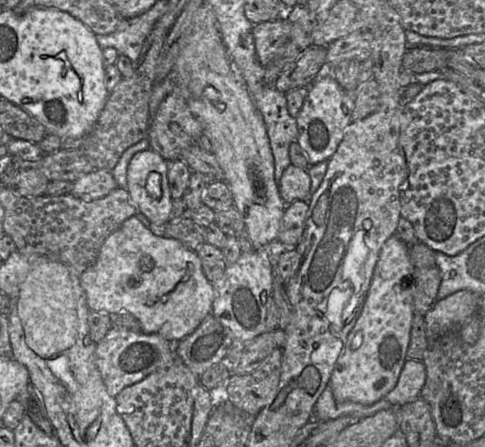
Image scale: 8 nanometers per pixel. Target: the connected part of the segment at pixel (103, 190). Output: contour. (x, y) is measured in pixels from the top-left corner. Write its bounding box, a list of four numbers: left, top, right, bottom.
[70,169,118,202]

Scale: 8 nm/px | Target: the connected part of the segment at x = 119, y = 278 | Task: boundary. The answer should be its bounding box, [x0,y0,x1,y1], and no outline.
[80,216,215,343]

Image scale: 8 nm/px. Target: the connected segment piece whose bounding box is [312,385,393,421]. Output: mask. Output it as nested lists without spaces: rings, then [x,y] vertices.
[[[327,385],[315,403],[312,420],[327,421],[344,415],[364,418],[390,407],[393,407],[393,405],[386,399],[381,399],[371,405],[356,402],[338,402],[333,396],[331,387]]]

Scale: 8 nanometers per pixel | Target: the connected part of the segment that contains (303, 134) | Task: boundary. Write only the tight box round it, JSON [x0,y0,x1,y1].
[296,62,356,165]

